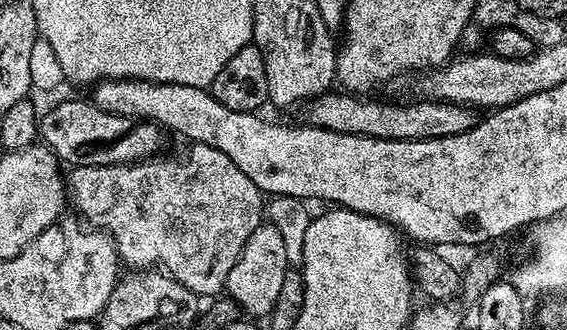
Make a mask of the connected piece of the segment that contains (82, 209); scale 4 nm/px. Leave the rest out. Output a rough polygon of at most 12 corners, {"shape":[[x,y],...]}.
{"shape":[[233,158],[72,167],[128,269],[226,289],[265,196]]}

